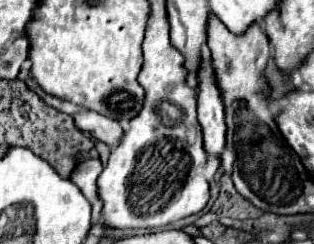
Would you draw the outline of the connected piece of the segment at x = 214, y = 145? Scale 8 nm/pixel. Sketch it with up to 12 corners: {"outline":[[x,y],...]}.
{"outline":[[207,59],[197,77],[199,125],[209,155],[221,159],[225,113]]}

